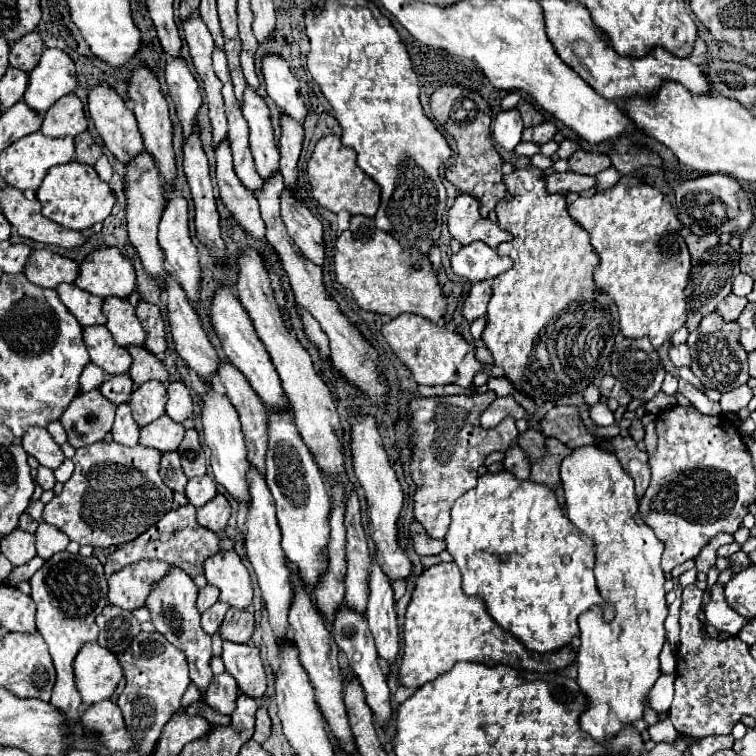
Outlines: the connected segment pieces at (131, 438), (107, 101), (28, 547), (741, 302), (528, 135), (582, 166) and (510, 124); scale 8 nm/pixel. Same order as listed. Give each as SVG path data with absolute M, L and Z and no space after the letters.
M127 403L117 407L117 415L115 415L115 423L113 423L113 441L125 447L135 447L139 441L139 425L135 423L133 415L131 415L131 407Z
M103 85L93 87L89 91L89 113L91 119L105 143L105 147L123 163L129 165L129 161L133 161L137 155L143 153L143 139L141 133L137 129L137 121L131 109L125 107L125 101L113 91L113 89L105 89Z
M15 529L9 537L1 541L1 553L11 561L13 567L25 565L37 555L35 549L35 535L25 533L21 529Z
M727 295L721 303L719 303L719 307L717 307L717 311L723 315L723 319L737 319L739 317L739 313L745 309L745 305L747 305L749 301L745 299L745 297L737 297L737 295Z
M545 121L541 125L535 125L535 127L529 127L523 131L523 141L533 141L533 143L549 143L557 133L557 127L553 121Z
M579 149L569 157L569 165L571 165L571 171L575 173L597 175L599 171L611 167L611 159L605 153L591 153L591 151Z
M517 109L509 111L499 111L493 123L493 139L507 151L513 151L515 145L521 141L521 131L523 131L523 121Z

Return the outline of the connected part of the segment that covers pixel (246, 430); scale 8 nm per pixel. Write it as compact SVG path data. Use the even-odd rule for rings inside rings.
M223 363L219 367L219 379L225 385L227 397L237 407L245 445L249 453L249 461L253 467L265 475L265 455L267 455L267 409L251 389L243 373L231 363Z

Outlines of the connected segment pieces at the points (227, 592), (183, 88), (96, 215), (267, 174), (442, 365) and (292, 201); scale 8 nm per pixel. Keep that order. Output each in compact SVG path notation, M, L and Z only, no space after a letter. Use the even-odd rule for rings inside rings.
M219 551L217 555L205 561L205 577L209 585L215 585L219 593L219 601L235 607L245 609L251 605L253 587L247 567L241 563L239 555L231 551Z
M165 55L165 57L167 57L165 79L169 85L169 95L173 99L177 117L183 127L183 141L187 141L187 137L191 135L197 123L197 113L203 99L199 93L199 85L191 75L191 71L187 69L185 61L181 57L171 57L171 55Z
M77 161L51 167L37 191L37 199L41 201L41 211L47 219L75 231L85 231L95 223L103 223L111 215L111 209L115 205L111 187L99 179L91 165L81 165Z
M247 87L241 109L251 129L249 147L255 159L255 169L261 175L261 179L267 181L271 179L271 175L279 173L279 149L273 139L269 107L255 91L251 91L251 87Z
M405 313L383 325L381 333L395 355L411 369L411 375L419 385L455 383L461 387L469 387L473 383L473 377L483 371L483 363L475 357L475 345L467 343L457 331L439 327L429 319Z
M287 189L281 195L281 217L289 231L289 237L297 243L301 253L321 267L325 259L321 221Z

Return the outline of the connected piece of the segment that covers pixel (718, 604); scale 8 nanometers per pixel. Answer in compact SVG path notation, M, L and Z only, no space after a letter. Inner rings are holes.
M715 583L711 587L711 601L705 605L703 611L713 627L717 627L719 631L727 631L731 635L737 635L741 627L745 627L751 621L751 617L741 617L727 605L725 597L721 595L721 583Z

